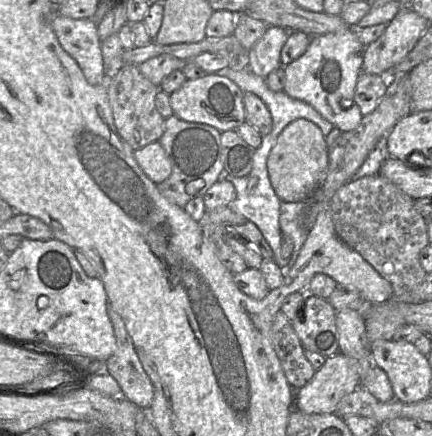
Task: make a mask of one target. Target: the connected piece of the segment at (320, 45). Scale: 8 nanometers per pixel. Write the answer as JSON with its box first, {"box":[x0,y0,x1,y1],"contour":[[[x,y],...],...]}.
{"box":[284,27,365,132],"contour":[[[355,27],[311,36],[305,53],[284,68],[285,93],[310,104],[341,132],[355,129],[363,117],[354,100],[354,94],[362,72],[364,50],[365,46],[359,40]]]}

